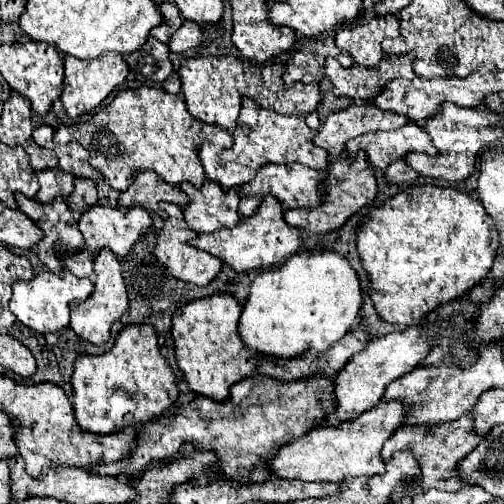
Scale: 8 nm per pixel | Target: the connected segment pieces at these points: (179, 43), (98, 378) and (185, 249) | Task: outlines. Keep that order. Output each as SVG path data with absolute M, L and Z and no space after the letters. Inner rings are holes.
M184 20L182 26L174 32L174 36L170 38L170 50L174 54L182 54L188 52L192 48L196 48L202 42L202 30L198 24L192 24L190 20Z
M148 324L126 326L110 352L104 356L82 354L74 362L74 416L84 432L114 434L124 426L144 424L160 418L162 412L176 402L176 378L158 348L154 328Z
M164 224L156 238L154 256L178 280L206 286L216 278L224 262L204 250L196 250L194 246L190 246L188 240L196 236L198 234L188 224L184 224L184 228L168 228L168 224Z

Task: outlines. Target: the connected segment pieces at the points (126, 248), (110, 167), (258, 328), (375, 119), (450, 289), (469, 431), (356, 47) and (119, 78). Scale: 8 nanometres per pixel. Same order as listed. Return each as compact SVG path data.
M92 206L88 212L82 214L80 222L80 232L86 240L86 246L84 246L84 252L78 252L78 254L64 254L62 260L64 260L64 266L78 278L90 278L94 274L94 268L92 268L92 262L94 258L98 256L98 252L102 248L108 248L112 250L118 258L130 254L130 250L134 248L134 244L152 228L152 218L148 214L146 208L140 208L140 206L134 206L134 208L108 208L108 206Z
M136 88L136 90L122 90L106 108L98 108L96 114L92 114L90 118L84 118L84 122L74 122L72 126L62 126L56 130L54 134L56 144L64 144L64 142L78 142L82 144L88 154L90 154L90 164L102 172L104 178L108 178L108 184L114 190L124 192L136 178L136 172L142 170L152 170L156 172L164 182L168 184L182 184L182 182L190 182L196 188L200 188L206 180L206 172L200 166L200 158L198 158L198 150L204 142L222 146L222 148L232 148L234 138L218 126L210 126L204 124L196 118L192 118L192 114L186 110L186 104L182 100L182 96L172 96L164 90L158 88Z
M316 252L316 254L294 254L282 266L264 270L250 284L250 294L246 304L242 306L238 336L252 352L274 356L274 358L296 358L306 350L328 350L334 342L338 342L354 324L362 306L362 292L358 274L352 270L346 258L334 252Z
M372 102L352 104L326 118L320 132L314 136L314 144L324 148L330 156L340 156L350 138L376 130L398 130L406 122L406 116L380 110Z
M424 184L396 194L384 206L366 214L358 226L356 248L370 280L368 292L378 316L390 324L416 326L428 312L464 296L486 278L498 250L498 232L484 206L470 194Z
M462 416L458 418L456 422L446 422L446 424L440 424L440 426L434 426L430 430L426 428L408 428L408 426L400 426L396 428L396 432L384 442L384 448L382 448L382 458L388 460L394 452L400 452L400 450L408 450L414 454L414 458L418 460L420 464L420 490L430 490L430 488L436 488L436 490L444 490L444 492L458 492L462 488L458 476L456 476L456 464L468 456L478 444L480 444L480 436L476 436L474 432L474 420L472 416Z
M376 16L370 22L346 28L336 32L336 46L340 50L346 50L358 66L364 68L376 68L376 64L382 62L384 52L380 48L380 42L384 38L398 38L400 36L400 24L398 18L388 16Z
M102 54L98 60L94 62L82 62L78 58L66 56L64 58L64 68L66 68L66 76L64 76L64 92L60 96L64 112L70 118L78 118L82 114L92 112L94 108L100 106L100 102L118 86L124 82L126 74L128 74L128 64L122 60L120 54Z

